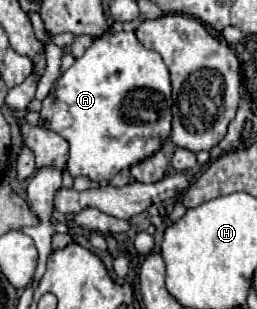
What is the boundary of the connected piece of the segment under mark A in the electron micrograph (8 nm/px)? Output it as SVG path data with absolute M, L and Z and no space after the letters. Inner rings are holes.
M119 31L95 37L83 57L79 57L59 77L55 91L43 99L39 115L45 129L55 131L69 143L65 171L69 171L71 177L87 177L101 183L161 151L165 139L171 135L171 105L169 69L165 67L161 55L145 49L133 31Z

